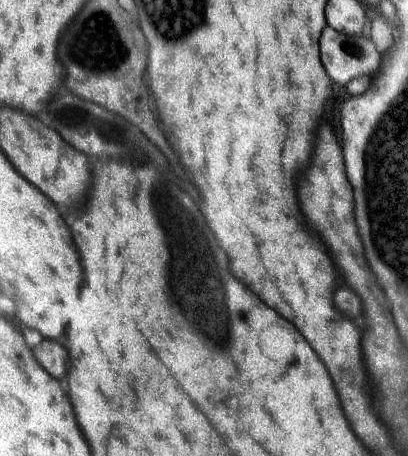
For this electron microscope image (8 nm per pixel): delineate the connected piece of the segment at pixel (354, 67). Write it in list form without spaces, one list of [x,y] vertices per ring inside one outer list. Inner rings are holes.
[[[330,26],[320,36],[320,60],[328,76],[342,86],[358,76],[372,76],[381,64],[371,38],[346,35]]]

